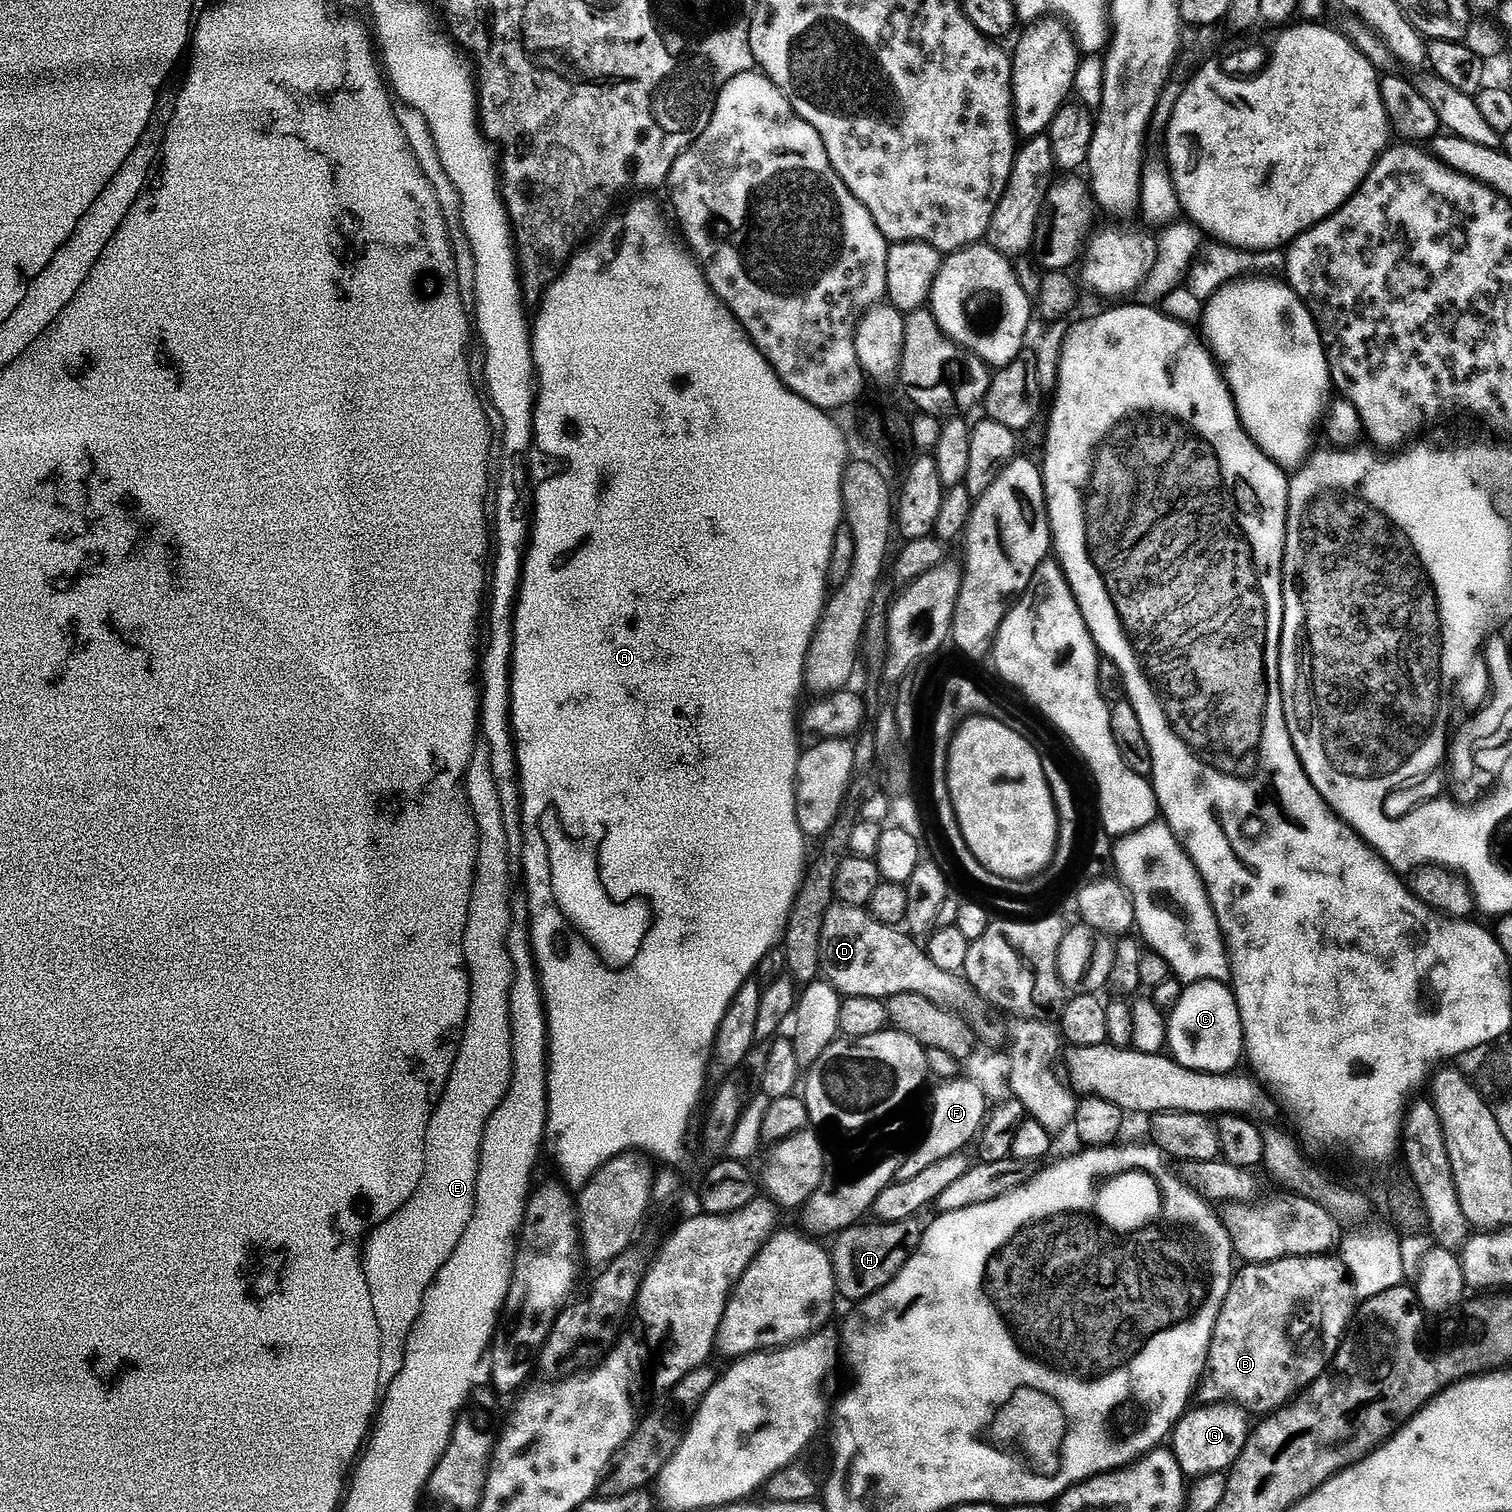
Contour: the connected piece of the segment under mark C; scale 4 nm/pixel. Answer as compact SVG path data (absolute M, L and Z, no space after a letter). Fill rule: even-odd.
M1223 981L1189 983L1167 1019L1167 1047L1172 1058L1195 1072L1231 1073L1243 1061L1244 1027L1235 991Z

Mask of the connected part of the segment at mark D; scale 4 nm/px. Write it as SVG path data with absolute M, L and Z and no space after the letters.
M836 902L826 913L822 922L820 971L823 979L844 998L857 996L884 1000L903 992L913 992L937 1002L948 1002L944 1000L954 999L956 992L966 988L965 981L957 973L938 970L938 966L930 962L927 951L921 945L919 948L914 941L916 940L907 931L891 924L878 922L871 912L863 907Z

